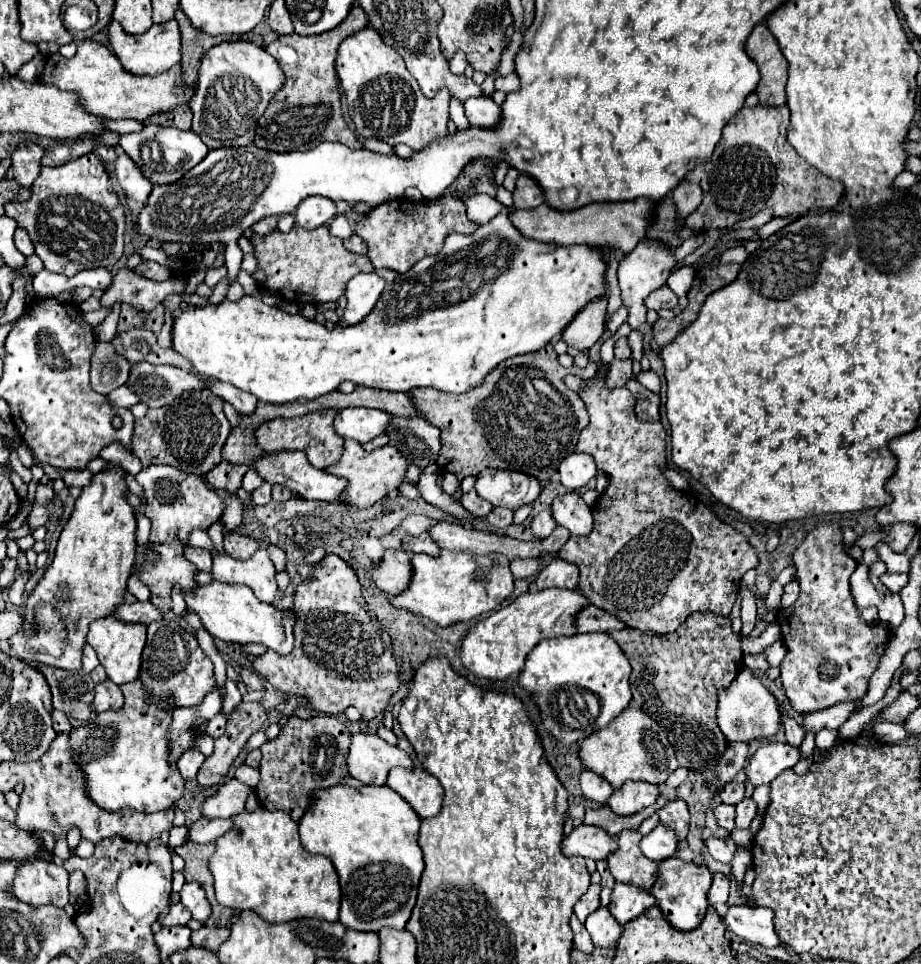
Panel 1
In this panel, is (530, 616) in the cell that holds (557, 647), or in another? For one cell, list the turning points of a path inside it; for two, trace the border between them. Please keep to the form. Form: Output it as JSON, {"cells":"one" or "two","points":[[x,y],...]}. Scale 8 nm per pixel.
{"cells":"two","points":[[516,677],[522,671],[528,654],[541,641],[559,638],[560,636],[573,636],[577,633]]}

